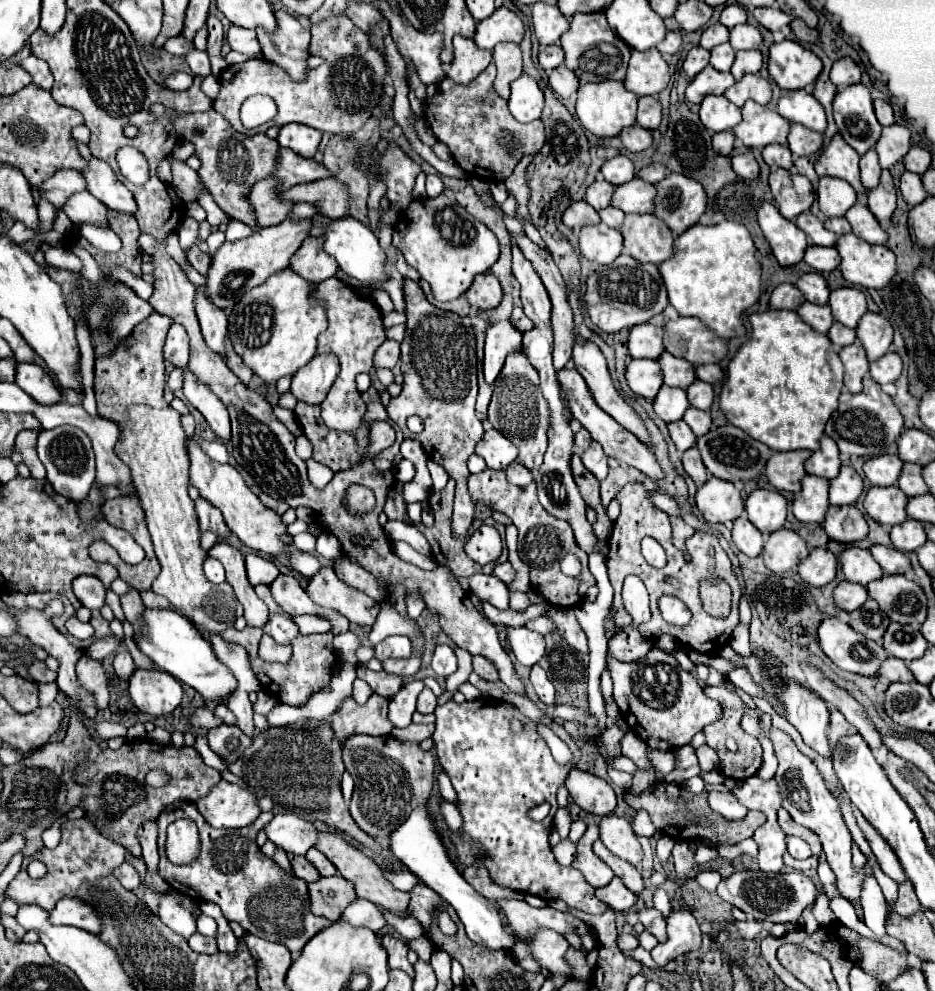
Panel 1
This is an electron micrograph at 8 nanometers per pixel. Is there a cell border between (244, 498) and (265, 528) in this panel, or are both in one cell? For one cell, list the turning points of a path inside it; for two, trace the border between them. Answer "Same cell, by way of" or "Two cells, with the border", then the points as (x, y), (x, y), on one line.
Same cell, by way of (259, 520)

